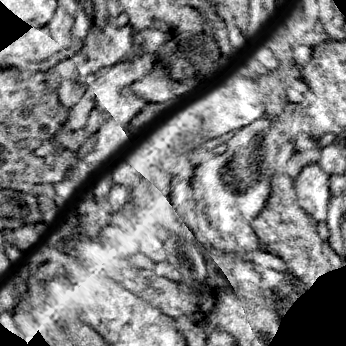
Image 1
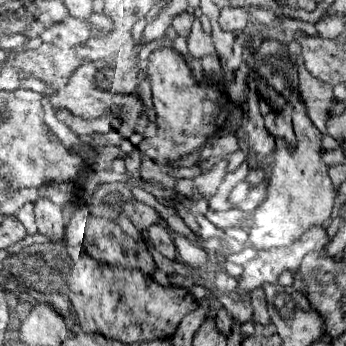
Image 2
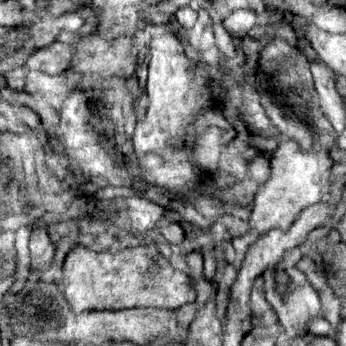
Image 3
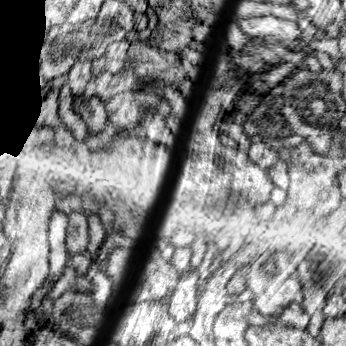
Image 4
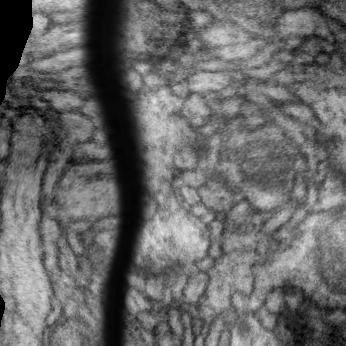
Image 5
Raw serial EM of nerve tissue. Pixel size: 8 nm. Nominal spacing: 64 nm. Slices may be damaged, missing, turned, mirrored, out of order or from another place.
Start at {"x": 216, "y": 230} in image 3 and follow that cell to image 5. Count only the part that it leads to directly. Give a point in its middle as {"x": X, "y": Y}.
{"x": 196, "y": 283}

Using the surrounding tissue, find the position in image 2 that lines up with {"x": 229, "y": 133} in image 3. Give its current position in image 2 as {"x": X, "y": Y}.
{"x": 239, "y": 158}

